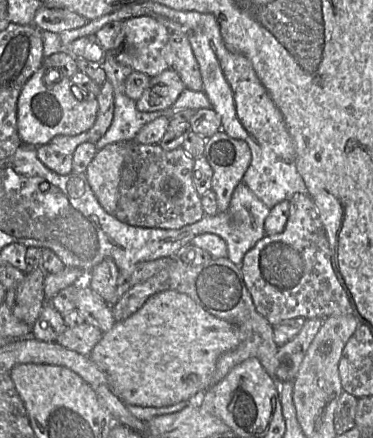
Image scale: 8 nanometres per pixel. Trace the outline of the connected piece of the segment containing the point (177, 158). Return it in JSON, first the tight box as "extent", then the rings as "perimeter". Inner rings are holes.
{"extent":[115,142,204,229],"perimeter":[[[132,142],[121,169],[119,191],[120,197],[115,216],[132,226],[158,229],[179,229],[199,221],[204,215],[201,196],[193,183],[195,159],[181,147],[165,150],[159,144],[141,144]]]}

